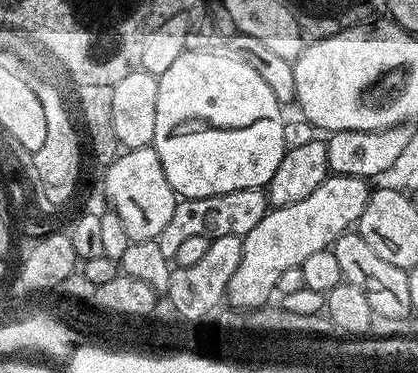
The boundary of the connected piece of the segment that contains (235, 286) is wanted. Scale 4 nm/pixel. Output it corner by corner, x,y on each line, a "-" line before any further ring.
328,174
325,181
321,181
321,185
317,185
317,189
313,189
313,193
309,193
309,197
305,197
302,201
296,201
294,205
285,205
284,207
271,207
265,217
261,217
261,221
257,221
257,226
254,229
249,229
249,233
243,236
243,252
241,253
241,265
237,267
237,273
233,273
233,281
229,281
229,289
227,290
226,302
232,303
232,308
242,309
245,307
262,307
268,302
267,299
272,294
276,294
279,282
281,281
281,273
285,273
285,269
293,269
294,267
302,267
303,262
311,256
312,253
321,253
328,250
335,242
339,235
346,235
358,224
361,213
365,209
365,205
369,201
372,188
369,186
368,180
359,179
356,175
332,175

